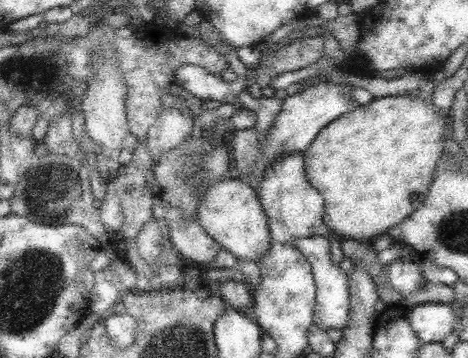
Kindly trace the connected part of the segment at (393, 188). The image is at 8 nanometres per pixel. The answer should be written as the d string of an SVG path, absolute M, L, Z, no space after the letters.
M414 93L373 99L329 122L304 150L307 181L324 199L324 220L338 237L374 241L421 207L432 186L437 162L446 152L443 142L450 137L445 114L432 101Z

